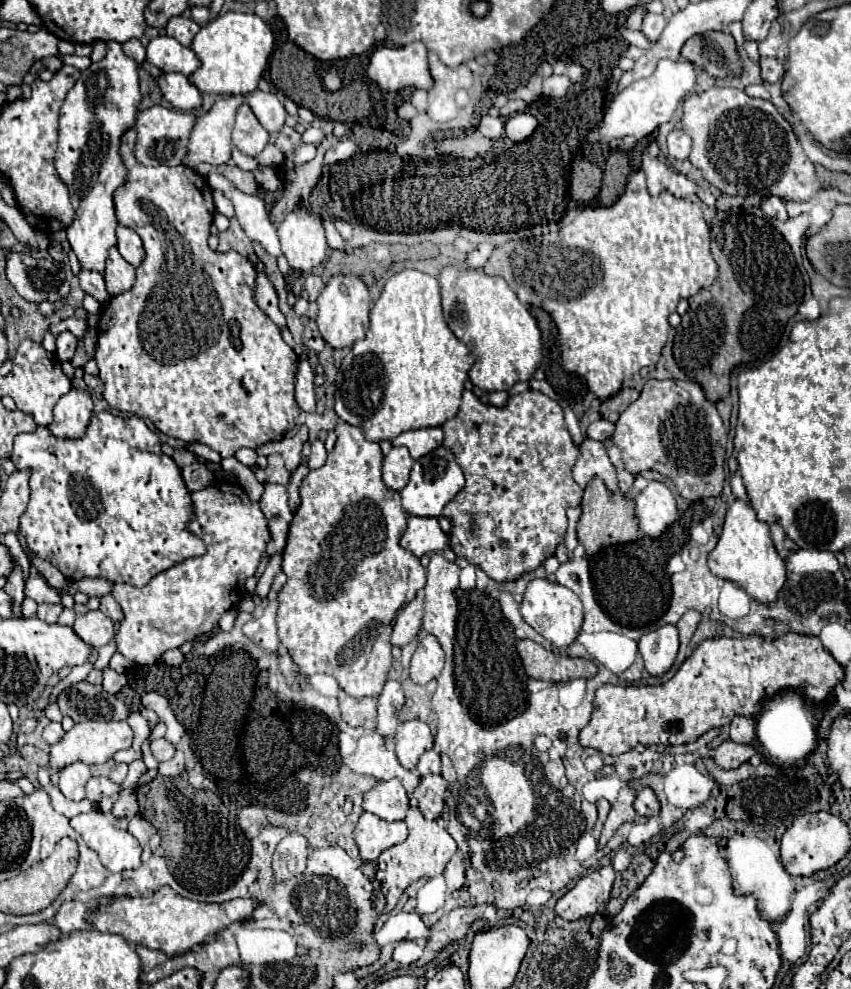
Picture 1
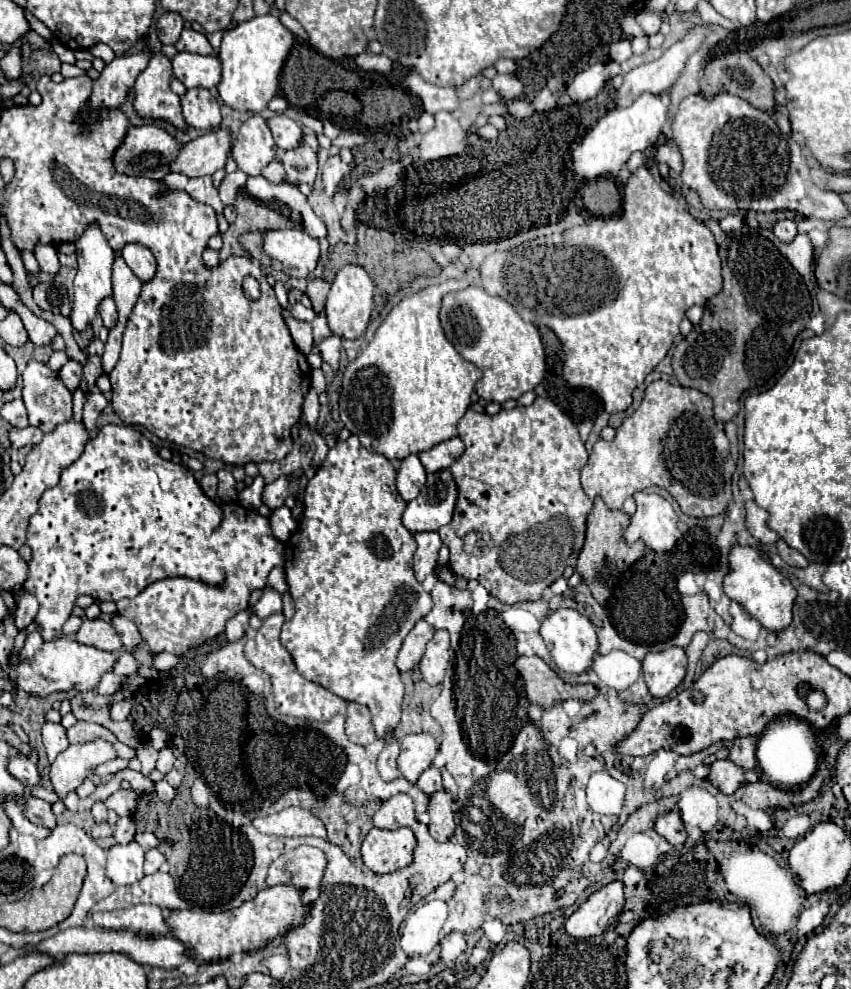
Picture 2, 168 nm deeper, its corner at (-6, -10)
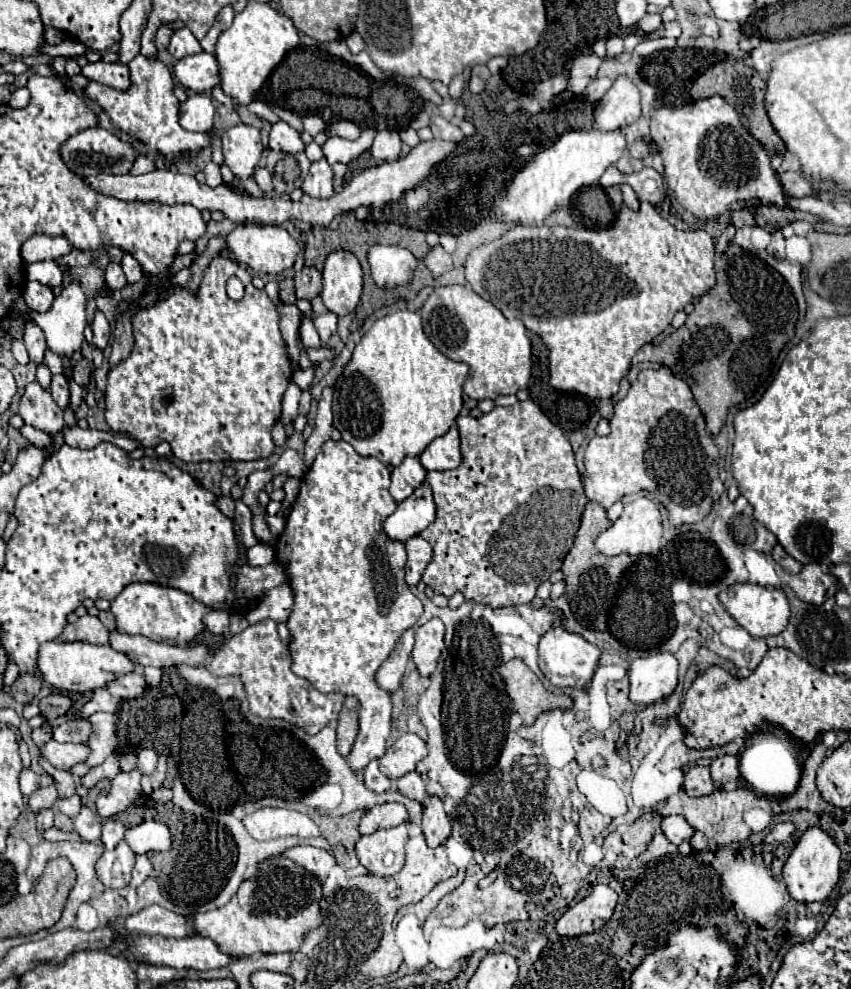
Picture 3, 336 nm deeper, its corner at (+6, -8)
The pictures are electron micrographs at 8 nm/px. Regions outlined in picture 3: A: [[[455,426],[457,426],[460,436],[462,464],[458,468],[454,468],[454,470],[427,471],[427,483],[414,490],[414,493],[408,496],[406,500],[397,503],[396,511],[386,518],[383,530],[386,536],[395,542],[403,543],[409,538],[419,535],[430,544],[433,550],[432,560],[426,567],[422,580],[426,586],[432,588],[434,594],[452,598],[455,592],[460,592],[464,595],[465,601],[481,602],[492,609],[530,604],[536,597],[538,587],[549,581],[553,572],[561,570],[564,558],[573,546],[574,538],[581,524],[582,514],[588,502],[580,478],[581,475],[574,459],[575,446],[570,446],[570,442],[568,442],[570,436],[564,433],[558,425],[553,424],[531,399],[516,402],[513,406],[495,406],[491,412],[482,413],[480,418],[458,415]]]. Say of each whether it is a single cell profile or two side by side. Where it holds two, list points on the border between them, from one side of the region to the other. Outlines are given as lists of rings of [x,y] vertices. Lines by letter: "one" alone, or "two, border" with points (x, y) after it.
A: two, border (427, 482), (431, 490), (435, 514), (431, 522), (419, 535)

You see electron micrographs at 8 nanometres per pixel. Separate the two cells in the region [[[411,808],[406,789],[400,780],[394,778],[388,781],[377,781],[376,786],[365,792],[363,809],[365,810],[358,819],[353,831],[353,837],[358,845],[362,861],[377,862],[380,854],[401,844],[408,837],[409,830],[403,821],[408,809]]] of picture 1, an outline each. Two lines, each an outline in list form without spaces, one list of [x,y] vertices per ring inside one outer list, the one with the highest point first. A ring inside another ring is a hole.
[[[394,778],[388,781],[377,781],[376,786],[365,792],[363,799],[363,809],[371,812],[387,822],[403,821],[408,809],[411,808],[406,789],[400,780]]]
[[[364,811],[355,824],[353,837],[362,861],[367,863],[377,862],[384,850],[404,842],[408,833],[404,821],[387,822],[371,812]]]

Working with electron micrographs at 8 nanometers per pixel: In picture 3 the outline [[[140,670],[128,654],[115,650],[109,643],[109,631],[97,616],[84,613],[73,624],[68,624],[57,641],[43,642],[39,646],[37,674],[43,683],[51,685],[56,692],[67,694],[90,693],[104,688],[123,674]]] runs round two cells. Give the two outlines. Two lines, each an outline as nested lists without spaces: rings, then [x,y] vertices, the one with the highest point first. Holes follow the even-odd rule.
[[[84,613],[82,617],[78,617],[76,622],[68,624],[64,628],[64,631],[62,631],[57,641],[82,641],[96,645],[107,644],[109,643],[109,631],[97,616]]]
[[[51,640],[39,646],[37,674],[41,676],[43,683],[51,685],[56,692],[92,694],[93,691],[106,687],[119,676],[137,670],[140,670],[138,663],[128,654],[115,650],[110,643],[96,645],[82,641]]]

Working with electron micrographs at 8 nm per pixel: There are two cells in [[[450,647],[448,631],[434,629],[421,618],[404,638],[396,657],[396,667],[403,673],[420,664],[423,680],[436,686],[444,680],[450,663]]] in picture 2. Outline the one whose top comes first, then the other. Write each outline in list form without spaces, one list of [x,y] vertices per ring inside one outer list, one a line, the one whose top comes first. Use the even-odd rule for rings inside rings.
[[[421,618],[414,624],[410,633],[404,638],[396,657],[395,663],[400,673],[412,670],[419,664],[427,644],[432,640],[434,634],[435,629],[426,622],[425,618]]]
[[[435,629],[434,637],[428,642],[420,659],[419,668],[423,680],[432,686],[440,684],[450,663],[450,637],[447,630]]]

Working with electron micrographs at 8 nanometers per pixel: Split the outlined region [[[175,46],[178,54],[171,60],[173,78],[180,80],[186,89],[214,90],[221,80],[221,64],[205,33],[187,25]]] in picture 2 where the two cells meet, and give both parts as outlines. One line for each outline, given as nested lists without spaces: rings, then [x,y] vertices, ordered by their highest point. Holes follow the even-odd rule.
[[[189,25],[182,29],[181,36],[176,42],[178,52],[190,52],[191,54],[213,55],[214,48],[208,42],[205,33],[193,30]]]
[[[177,53],[171,60],[173,78],[180,80],[186,89],[215,89],[221,80],[221,64],[216,55]]]

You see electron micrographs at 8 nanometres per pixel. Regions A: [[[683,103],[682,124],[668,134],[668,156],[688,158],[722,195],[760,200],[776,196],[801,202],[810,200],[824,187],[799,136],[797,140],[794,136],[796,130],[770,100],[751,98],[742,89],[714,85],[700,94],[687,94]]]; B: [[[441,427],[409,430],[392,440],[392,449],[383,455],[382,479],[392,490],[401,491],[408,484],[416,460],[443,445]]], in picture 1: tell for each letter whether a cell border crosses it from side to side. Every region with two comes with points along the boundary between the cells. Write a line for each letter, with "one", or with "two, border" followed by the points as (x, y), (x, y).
A: two, border (678, 127), (691, 140), (688, 157)
B: two, border (393, 447), (403, 445), (414, 461)

